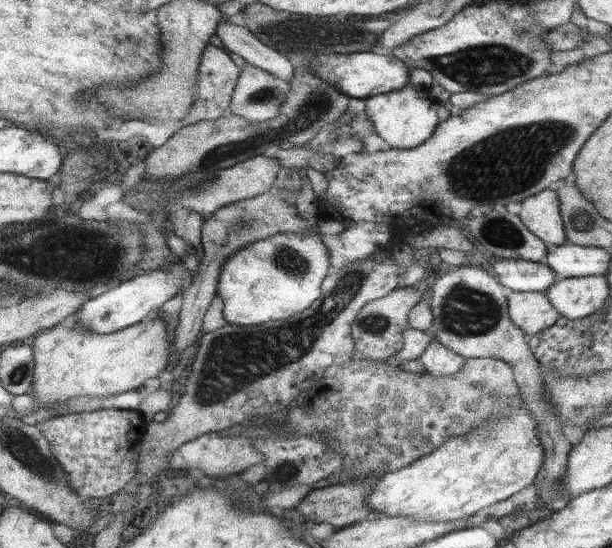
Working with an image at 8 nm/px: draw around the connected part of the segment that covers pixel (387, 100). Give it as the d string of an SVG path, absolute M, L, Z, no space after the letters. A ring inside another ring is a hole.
M406 85L399 90L368 97L364 113L372 122L374 134L388 143L392 149L404 150L420 145L433 135L439 123L436 111L440 104L442 103L431 96L424 87Z

